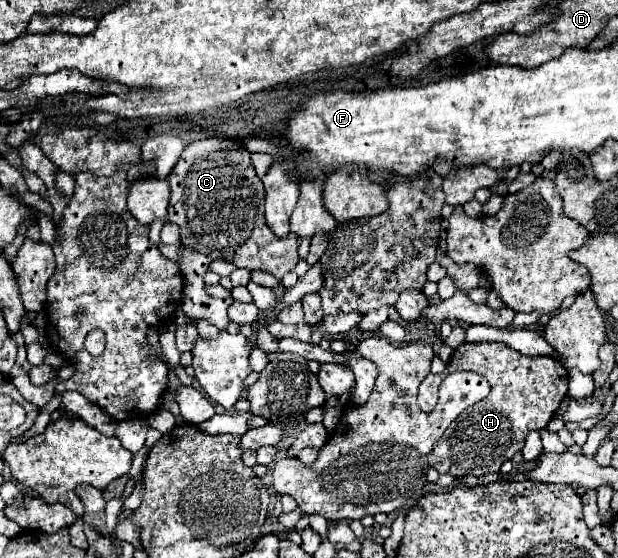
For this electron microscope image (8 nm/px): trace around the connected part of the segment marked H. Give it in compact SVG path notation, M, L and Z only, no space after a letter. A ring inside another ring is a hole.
M479 342L479 344L461 344L455 348L445 372L429 374L418 390L418 404L424 412L432 411L438 399L438 390L443 378L457 370L471 370L487 378L491 384L491 392L485 400L467 408L437 440L429 464L439 474L451 474L455 478L463 478L485 460L485 474L499 472L501 464L511 460L517 452L521 452L525 444L525 436L529 430L541 430L555 416L561 402L567 396L567 380L569 374L557 358L549 356L523 356L521 352L495 342Z

